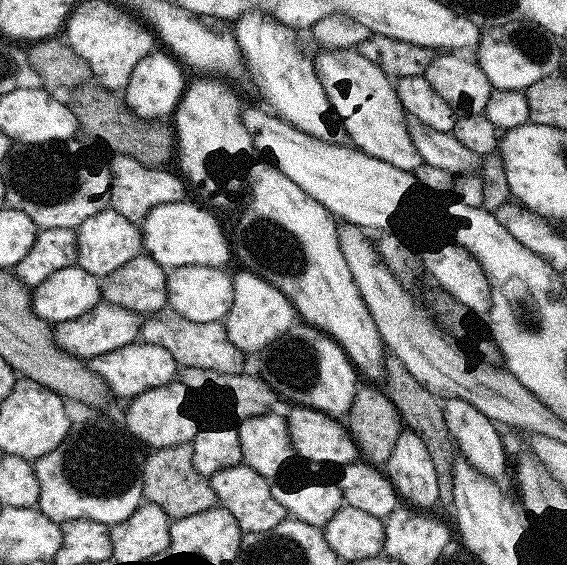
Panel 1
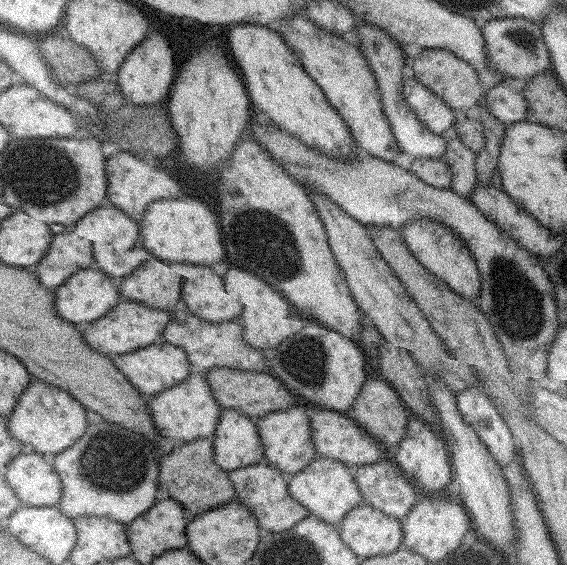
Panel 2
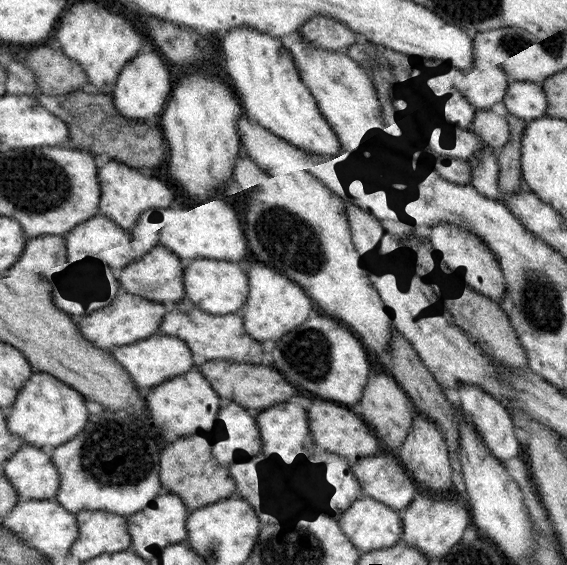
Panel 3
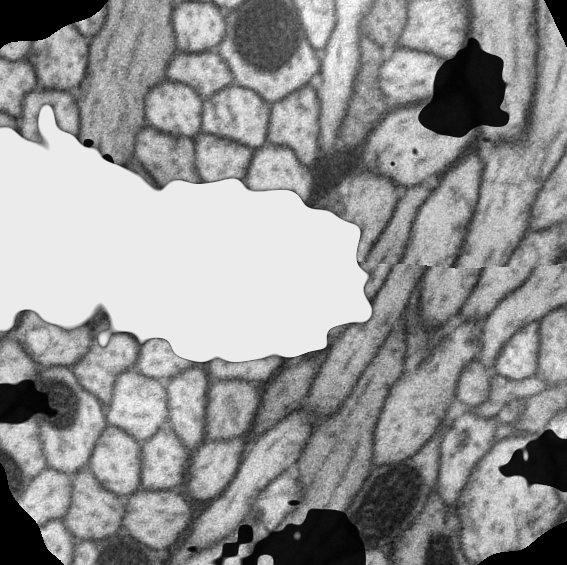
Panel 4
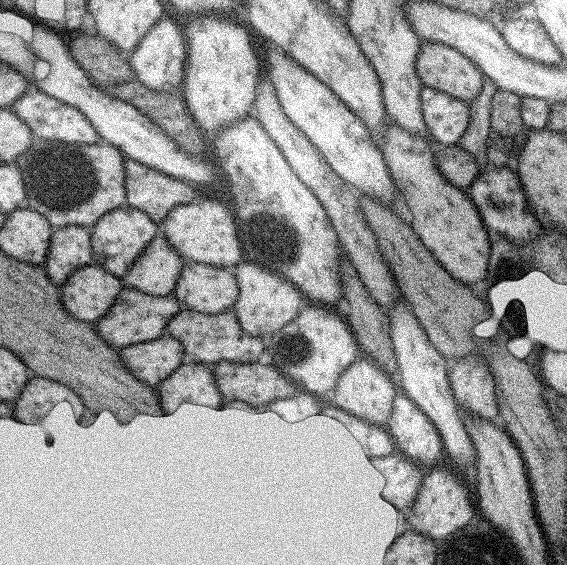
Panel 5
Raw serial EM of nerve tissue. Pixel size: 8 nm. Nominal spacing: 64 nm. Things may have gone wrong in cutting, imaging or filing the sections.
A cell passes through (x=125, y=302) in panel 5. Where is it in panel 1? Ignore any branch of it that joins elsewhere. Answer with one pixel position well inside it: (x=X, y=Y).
(x=110, y=327)

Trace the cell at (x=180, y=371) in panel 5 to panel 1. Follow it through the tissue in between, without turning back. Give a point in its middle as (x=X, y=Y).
(x=169, y=416)

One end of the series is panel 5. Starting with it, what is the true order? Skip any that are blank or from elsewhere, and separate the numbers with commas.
5, 4, 2, 3, 1

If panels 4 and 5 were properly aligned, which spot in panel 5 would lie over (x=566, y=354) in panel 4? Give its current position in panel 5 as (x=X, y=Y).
(x=464, y=72)

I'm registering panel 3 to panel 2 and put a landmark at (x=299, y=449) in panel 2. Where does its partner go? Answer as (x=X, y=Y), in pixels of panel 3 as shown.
(x=303, y=439)

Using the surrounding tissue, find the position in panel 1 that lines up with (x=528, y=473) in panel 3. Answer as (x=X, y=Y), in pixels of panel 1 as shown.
(x=514, y=480)

